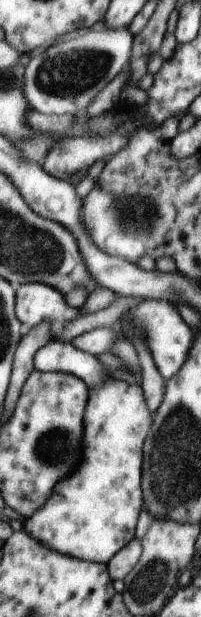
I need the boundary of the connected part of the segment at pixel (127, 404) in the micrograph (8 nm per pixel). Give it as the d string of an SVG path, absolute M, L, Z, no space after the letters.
M121 380L91 390L91 396L87 400L91 400L91 404L87 404L87 464L83 464L83 472L79 472L79 476L71 476L71 480L63 480L63 484L59 484L59 492L55 492L55 500L51 500L51 504L47 504L43 512L35 510L29 518L24 518L21 531L33 536L53 552L106 565L111 556L134 537L137 514L143 503L142 448L150 435L156 412L147 408L143 388L129 388L129 384Z

